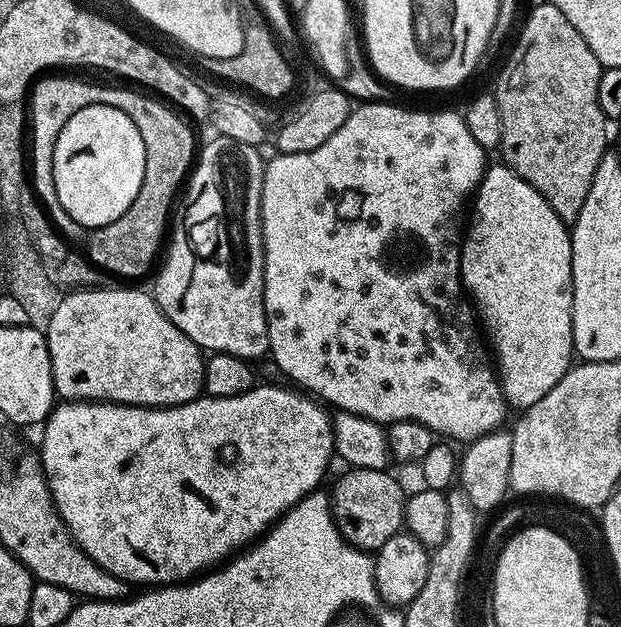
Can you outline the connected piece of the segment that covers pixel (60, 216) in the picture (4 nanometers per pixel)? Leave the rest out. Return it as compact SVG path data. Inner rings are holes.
M148 94L148 136L144 136L144 140L148 140L148 180L142 178L142 190L136 192L130 210L126 210L122 218L101 228L83 228L81 224L74 222L74 218L66 214L62 202L58 202L54 180L44 180L44 176L40 176L40 188L35 193L53 225L69 241L80 240L79 247L97 268L113 277L140 276L143 272L153 271L170 228L170 217L173 215L172 199L175 198L176 191L177 196L181 191L198 152L198 143L196 144L195 138L192 137L191 126L193 127L175 107L169 106L155 95Z

